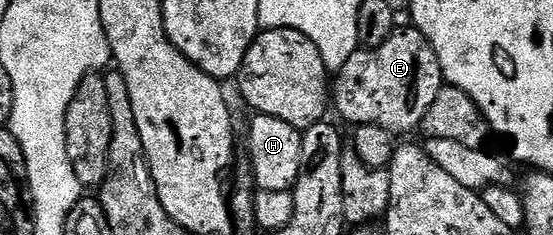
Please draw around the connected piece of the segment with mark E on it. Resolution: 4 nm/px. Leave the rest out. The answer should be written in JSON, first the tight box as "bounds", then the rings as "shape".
{"bounds":[331,28,445,135],"shape":[[[417,28],[399,29],[393,32],[391,39],[383,43],[378,49],[358,48],[356,53],[343,63],[343,67],[331,81],[331,105],[345,121],[350,121],[350,126],[374,125],[383,127],[388,133],[400,135],[420,130],[423,115],[435,103],[435,95],[443,88],[445,76],[439,67],[439,59],[431,47],[431,43],[418,31]]]}

